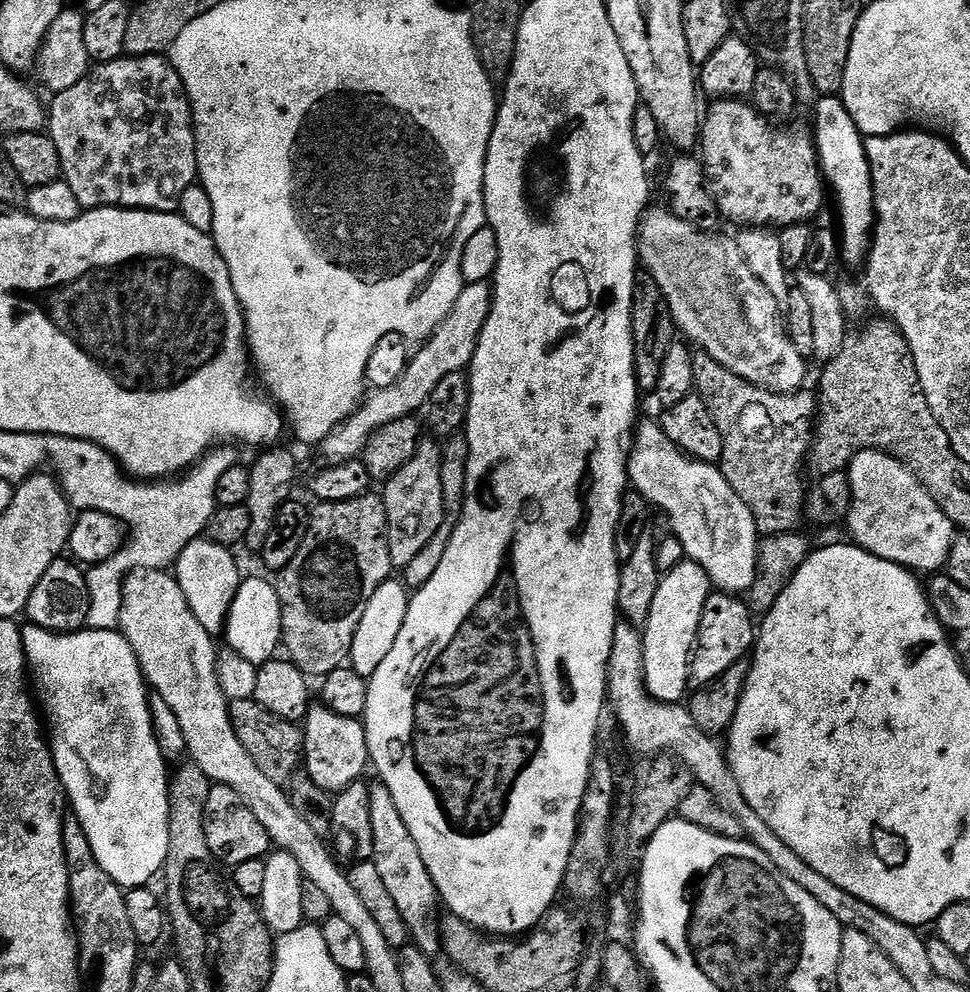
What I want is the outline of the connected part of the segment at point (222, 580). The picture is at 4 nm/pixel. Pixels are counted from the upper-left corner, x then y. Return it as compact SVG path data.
M200 537L190 542L179 555L174 565L174 575L198 622L213 636L221 635L228 620L229 606L233 604L237 590L243 583L231 549Z

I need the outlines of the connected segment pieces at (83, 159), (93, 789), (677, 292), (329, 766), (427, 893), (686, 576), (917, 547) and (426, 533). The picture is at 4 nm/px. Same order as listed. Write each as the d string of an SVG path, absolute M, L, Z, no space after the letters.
M125 55L114 62L96 64L87 76L78 82L78 86L70 86L70 90L62 90L51 97L50 107L46 112L46 132L52 137L54 146L58 146L60 171L65 184L74 190L74 198L78 198L81 209L94 208L138 208L149 212L176 212L180 206L182 192L195 185L198 180L196 171L196 126L192 122L192 103L184 89L182 78L177 74L171 59L158 56Z
M33 623L27 627L23 629L26 668L46 721L54 766L67 803L78 822L82 822L86 838L90 838L98 866L116 884L125 890L151 885L151 880L161 875L170 846L170 768L158 750L148 705L150 689L138 658L119 630L88 628L79 632L51 632Z
M649 207L645 211L644 217L640 220L640 231L636 238L636 250L638 253L639 263L646 271L652 275L651 283L660 291L660 298L668 308L668 312L672 315L672 321L681 333L684 332L689 336L687 339L699 351L710 354L710 358L714 358L714 362L718 362L722 366L726 366L726 370L730 370L730 374L738 374L738 378L742 378L751 384L757 384L760 388L765 388L771 392L799 392L805 387L804 379L808 376L808 368L806 365L806 357L798 354L798 350L793 346L792 339L788 337L788 329L785 321L782 319L782 304L774 298L774 294L770 294L770 290L766 290L766 286L762 286L762 282L758 282L758 278L754 278L754 270L750 270L750 266L746 266L746 258L742 258L742 254L738 250L735 239L730 235L716 236L712 232L701 232L699 228L690 226L686 222L682 222L682 218L678 218L667 207L655 208Z
M312 702L309 703L308 712L304 715L302 731L304 734L303 763L306 765L306 774L314 782L314 786L318 786L330 794L335 794L346 790L346 786L350 786L354 781L365 775L364 771L369 771L370 757L363 719L346 718L342 714L334 714L334 710L327 708L324 703Z
M383 782L373 783L368 790L368 809L370 810L370 827L374 829L374 854L371 862L378 866L378 874L382 877L382 882L386 886L386 891L394 897L394 902L398 906L398 914L408 927L408 934L411 943L420 948L428 957L436 958L442 952L442 937L438 925L438 916L436 920L436 904L438 908L438 897L434 878L430 878L430 870L426 870L426 862L422 862L422 854L418 854L418 842L414 842L410 830L406 830L406 822L402 822L402 814L398 811L398 805L394 802L394 794Z
M687 558L674 566L674 570L661 575L658 594L654 594L654 606L650 606L650 618L642 628L644 677L648 692L655 700L679 704L689 695L690 665L698 626L702 622L702 606L706 606L706 598L713 591L706 570Z
M859 452L852 460L852 463L848 465L846 471L848 474L848 481L850 482L850 490L852 491L852 505L848 507L848 515L846 517L848 532L853 536L849 537L851 537L859 547L865 548L867 552L874 553L878 558L900 564L904 568L917 574L923 574L923 572L928 572L927 574L939 573L948 563L948 555L952 549L952 541L954 539L954 525L952 519L936 505L932 493L920 487L920 483L916 481L916 476L913 472L910 471L909 468L904 467L895 456L890 456L886 452Z
M421 439L418 450L398 474L394 474L383 485L382 495L386 506L388 523L388 549L393 569L402 570L410 566L414 557L426 547L426 542L438 534L438 526L444 521L444 499L442 498L442 454L441 445L435 439Z

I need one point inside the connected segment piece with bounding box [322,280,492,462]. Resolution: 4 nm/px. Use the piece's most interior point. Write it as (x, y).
(451, 347)

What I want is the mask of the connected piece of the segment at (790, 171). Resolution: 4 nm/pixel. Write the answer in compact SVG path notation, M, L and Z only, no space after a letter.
M718 100L711 105L713 108L703 113L700 126L700 138L698 141L698 156L704 165L704 175L708 178L708 187L712 190L712 197L716 199L716 205L721 217L732 224L740 224L744 228L767 228L779 230L789 228L792 224L808 224L820 212L820 207L826 200L826 181L822 175L820 158L816 155L816 141L813 133L804 128L788 128L792 126L777 126L769 121L768 117L757 112L751 103L739 100Z

